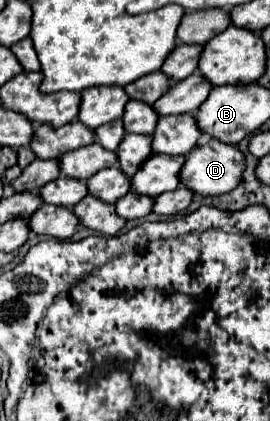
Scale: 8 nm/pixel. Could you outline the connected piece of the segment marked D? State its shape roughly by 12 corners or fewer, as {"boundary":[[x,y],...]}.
{"boundary":[[220,140],[192,150],[182,186],[220,196],[240,184],[244,154]]}

